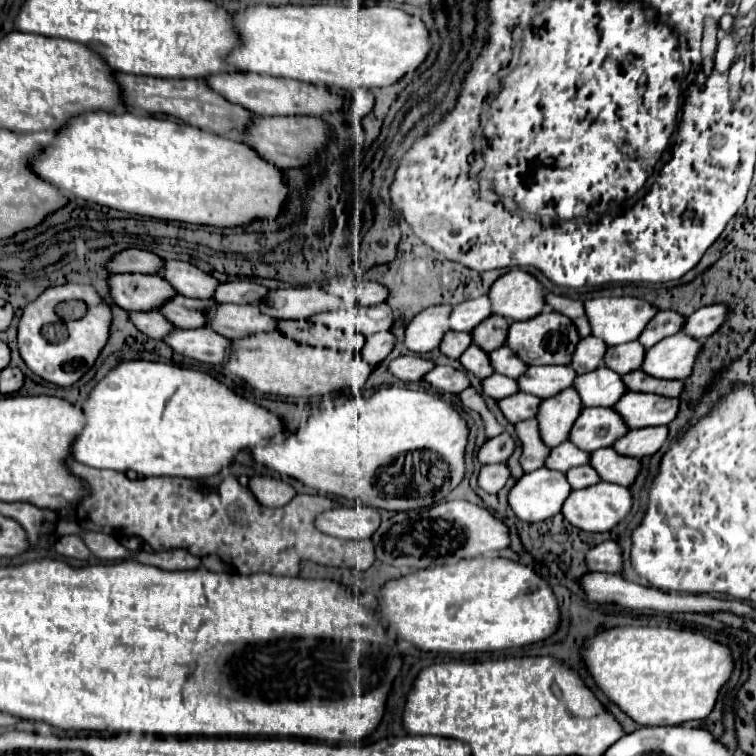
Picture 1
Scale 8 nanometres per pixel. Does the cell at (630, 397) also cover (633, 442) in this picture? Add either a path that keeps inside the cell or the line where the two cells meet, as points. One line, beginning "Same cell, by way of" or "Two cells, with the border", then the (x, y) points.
Two cells, with the border (630, 429), (641, 429), (668, 425)

